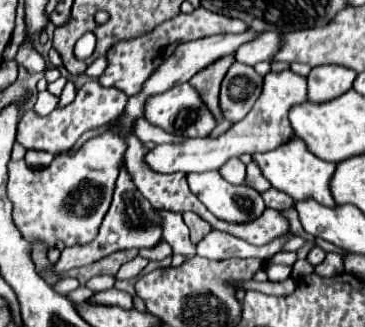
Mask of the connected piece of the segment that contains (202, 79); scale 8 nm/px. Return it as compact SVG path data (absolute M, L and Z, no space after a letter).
M234 56L220 58L212 66L200 70L194 78L190 78L190 86L200 94L200 98L204 98L204 104L208 106L208 110L212 110L216 114L218 122L222 120L222 110L218 106L218 90L220 90L220 82L232 62L234 62Z

